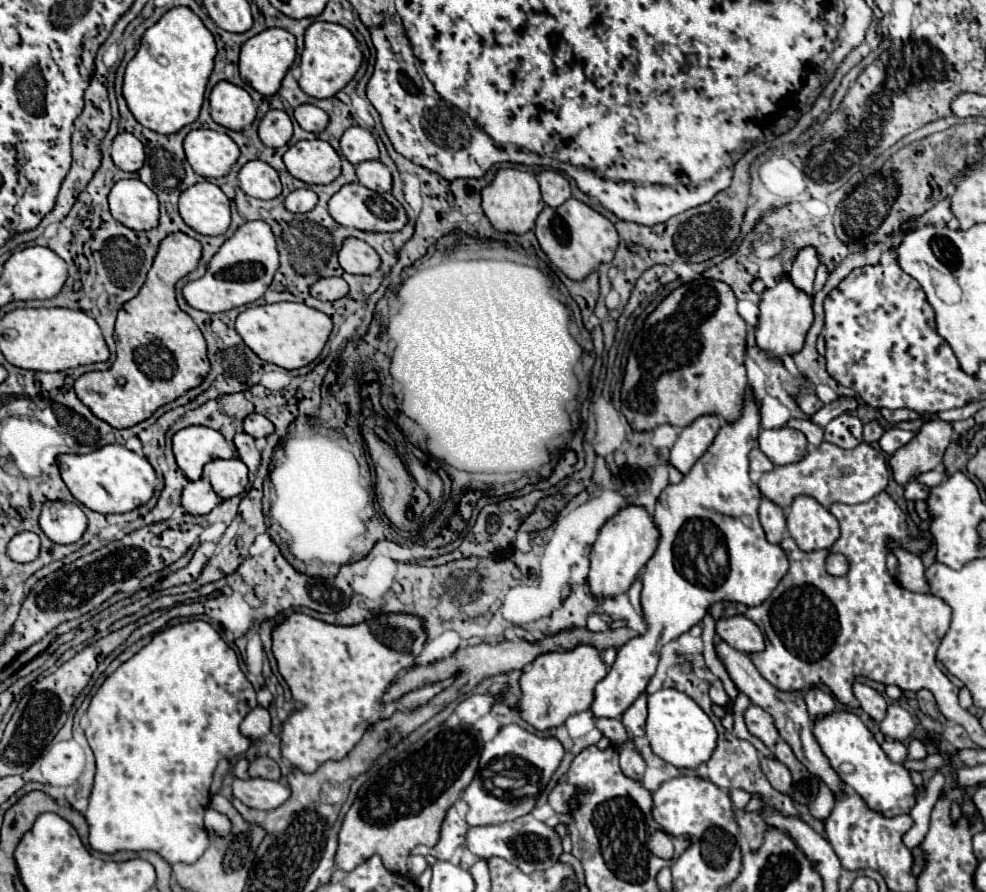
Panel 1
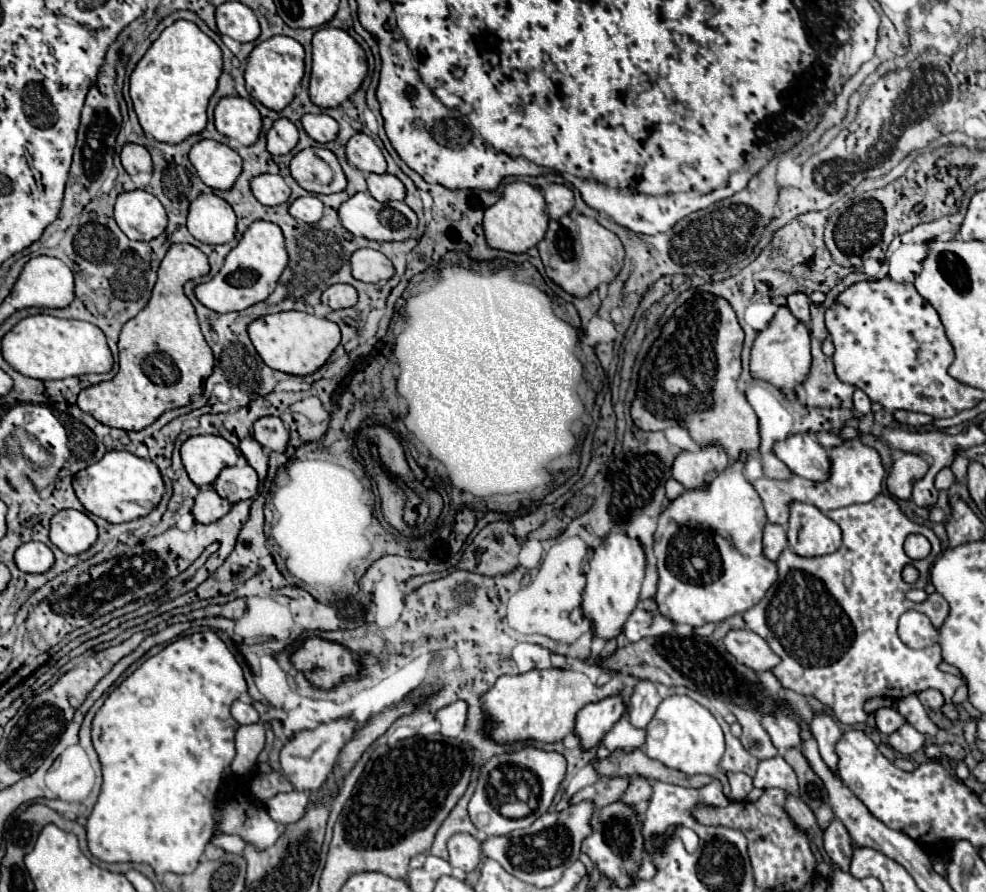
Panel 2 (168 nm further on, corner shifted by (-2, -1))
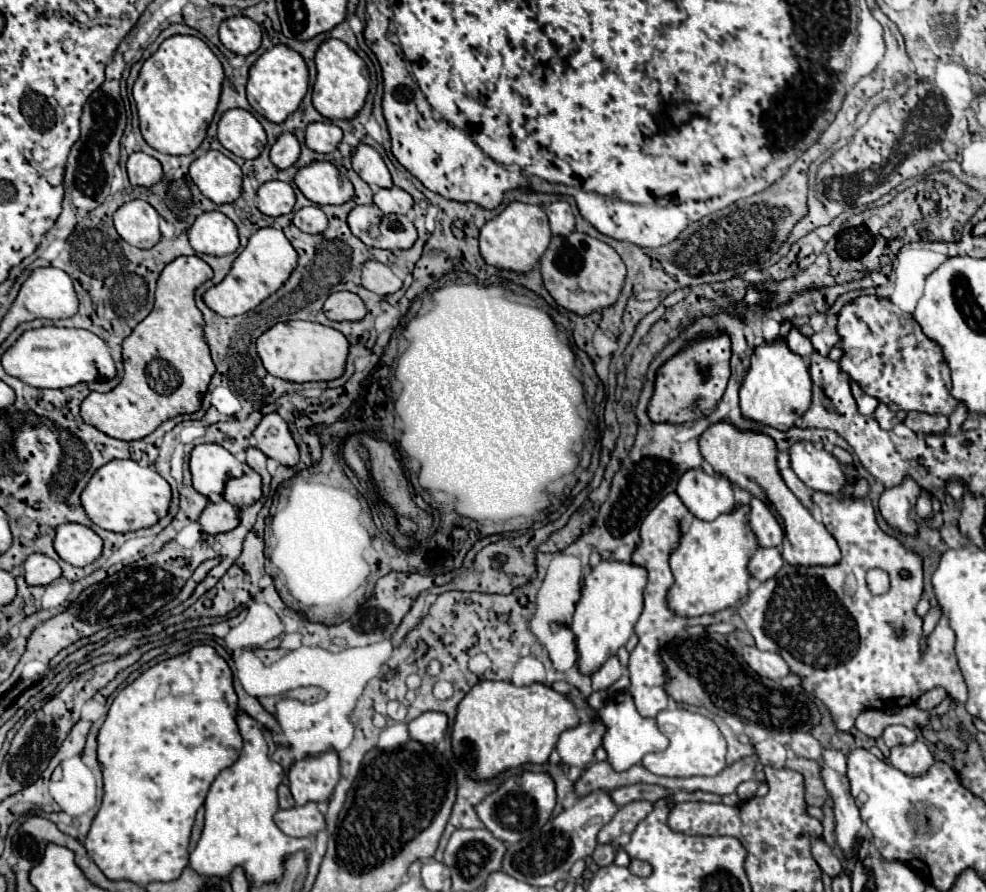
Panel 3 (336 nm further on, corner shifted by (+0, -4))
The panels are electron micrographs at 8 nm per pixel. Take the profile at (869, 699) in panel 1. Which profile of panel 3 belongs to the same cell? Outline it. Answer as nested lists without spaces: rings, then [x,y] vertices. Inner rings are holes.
[[[887,726],[883,732],[883,740],[887,744],[887,748],[895,748],[901,744],[911,744],[915,742],[919,736],[915,730],[909,730],[905,726]]]

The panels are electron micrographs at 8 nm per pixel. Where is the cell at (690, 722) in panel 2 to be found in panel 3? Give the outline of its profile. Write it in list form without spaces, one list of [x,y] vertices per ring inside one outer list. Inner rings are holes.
[[[669,708],[657,714],[659,730],[669,738],[669,748],[663,752],[653,752],[643,758],[643,766],[657,774],[657,776],[671,776],[671,778],[689,778],[689,776],[715,776],[719,774],[725,764],[727,744],[711,718],[701,714],[689,712],[685,708]]]

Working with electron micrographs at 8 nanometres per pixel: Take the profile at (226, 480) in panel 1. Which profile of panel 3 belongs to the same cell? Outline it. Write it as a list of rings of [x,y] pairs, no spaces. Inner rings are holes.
[[[247,472],[241,478],[229,480],[223,498],[237,508],[255,504],[261,498],[261,476],[257,472]]]

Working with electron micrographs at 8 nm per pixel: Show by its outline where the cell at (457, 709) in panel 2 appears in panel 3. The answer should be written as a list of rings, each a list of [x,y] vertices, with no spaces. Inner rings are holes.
[[[427,712],[409,722],[409,736],[421,744],[437,744],[443,740],[447,730],[447,716]]]

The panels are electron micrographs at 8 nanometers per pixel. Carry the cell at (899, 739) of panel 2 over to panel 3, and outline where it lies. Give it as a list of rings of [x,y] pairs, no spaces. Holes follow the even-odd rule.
[[[917,740],[911,746],[891,748],[891,756],[889,756],[889,764],[909,776],[923,776],[933,762],[935,762],[933,754],[929,752],[927,744],[921,740]]]

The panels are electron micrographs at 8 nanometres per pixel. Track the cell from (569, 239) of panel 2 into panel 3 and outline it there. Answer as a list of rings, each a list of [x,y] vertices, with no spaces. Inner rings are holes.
[[[563,200],[553,202],[545,208],[545,212],[549,216],[553,234],[557,234],[551,238],[551,244],[541,258],[541,274],[543,274],[543,284],[547,292],[553,296],[553,300],[561,308],[575,312],[579,316],[601,312],[613,306],[625,282],[625,264],[619,258],[619,254],[601,240],[595,240],[581,232],[573,232],[575,218],[567,202]]]

